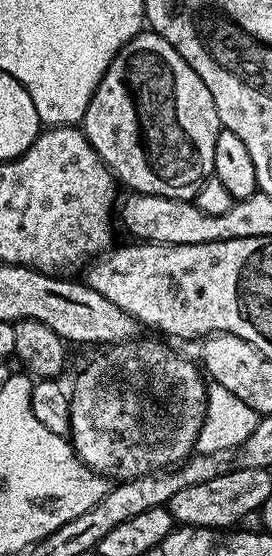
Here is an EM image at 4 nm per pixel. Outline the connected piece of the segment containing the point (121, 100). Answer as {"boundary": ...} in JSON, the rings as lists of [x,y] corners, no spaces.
{"boundary":[[[142,32],[135,35],[117,53],[115,60],[111,60],[103,80],[99,80],[91,100],[87,103],[87,112],[83,123],[83,129],[91,148],[95,148],[95,152],[101,157],[105,167],[112,172],[114,179],[122,187],[130,186],[128,189],[138,194],[158,194],[164,198],[183,198],[186,200],[196,199],[201,183],[212,175],[215,164],[215,140],[222,128],[219,116],[215,112],[215,100],[211,100],[211,92],[207,92],[207,84],[203,84],[203,80],[199,80],[195,68],[191,68],[191,64],[187,64],[187,60],[183,60],[183,56],[179,56],[179,52],[175,52],[175,48],[171,48],[171,44],[167,44],[167,40],[163,40],[163,36],[152,32]]]}

